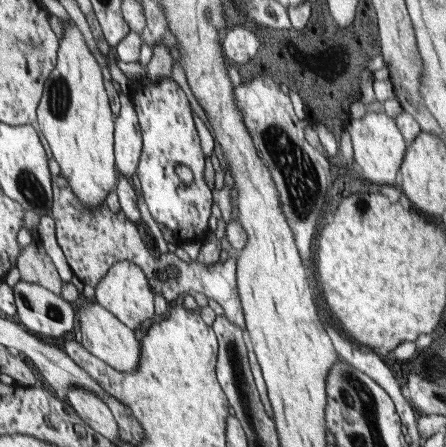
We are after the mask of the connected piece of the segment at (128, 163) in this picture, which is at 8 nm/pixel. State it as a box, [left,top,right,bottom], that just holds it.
[114,93,142,179]

